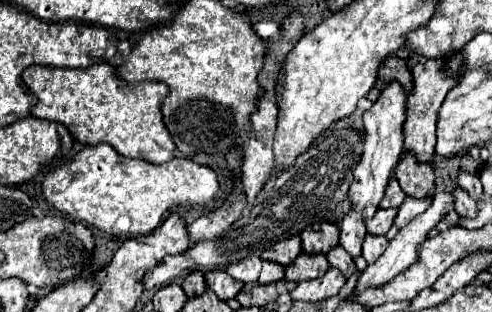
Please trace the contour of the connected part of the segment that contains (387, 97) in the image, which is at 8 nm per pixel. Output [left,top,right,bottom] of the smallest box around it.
[349,83,405,223]

